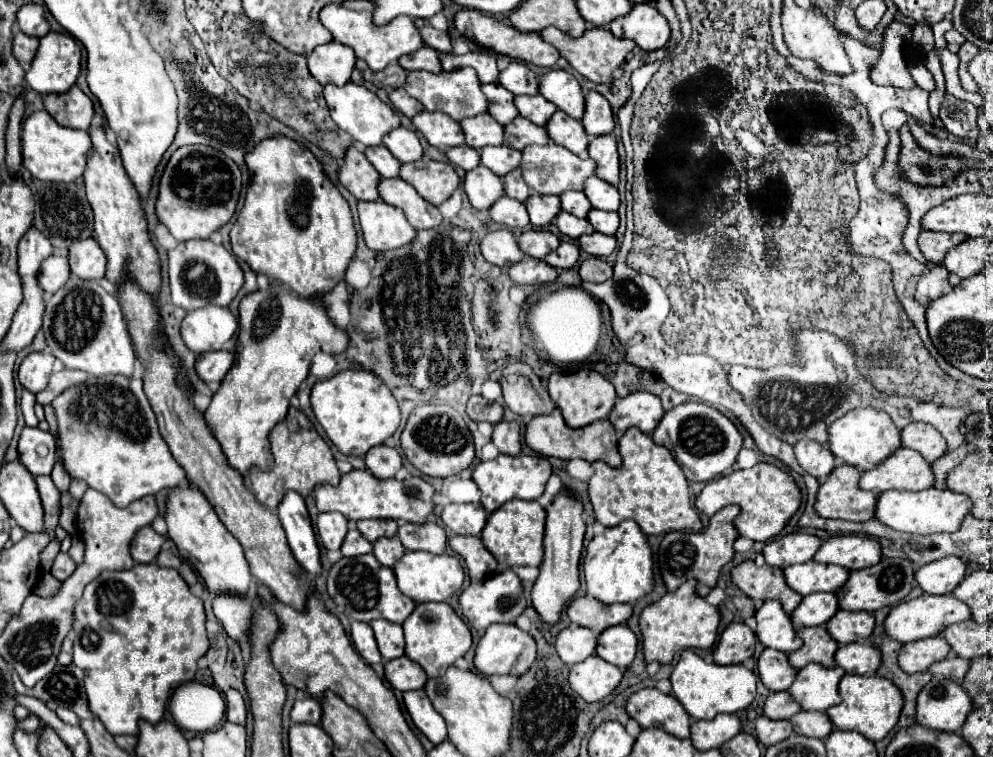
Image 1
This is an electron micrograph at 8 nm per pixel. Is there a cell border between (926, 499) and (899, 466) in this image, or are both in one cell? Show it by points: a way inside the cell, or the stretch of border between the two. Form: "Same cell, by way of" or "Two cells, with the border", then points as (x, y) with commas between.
Two cells, with the border (877, 495), (887, 492), (888, 490), (919, 492), (920, 490), (926, 490), (926, 488), (933, 487)

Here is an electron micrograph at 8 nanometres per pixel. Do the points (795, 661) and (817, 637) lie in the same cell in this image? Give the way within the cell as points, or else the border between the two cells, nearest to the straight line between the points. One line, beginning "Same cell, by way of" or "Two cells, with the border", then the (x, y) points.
Same cell, by way of (811, 654)

